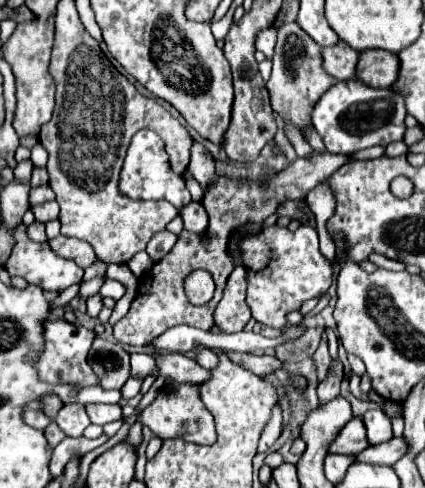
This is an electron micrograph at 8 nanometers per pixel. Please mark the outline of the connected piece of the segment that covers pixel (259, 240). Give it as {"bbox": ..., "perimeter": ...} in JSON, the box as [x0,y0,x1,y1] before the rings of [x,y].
{"bbox":[243,224,333,328],"perimeter":[[[301,224],[295,232],[287,228],[269,226],[261,234],[243,242],[243,264],[247,268],[247,304],[257,322],[281,328],[283,316],[297,310],[303,300],[323,296],[333,282],[333,262],[319,250],[317,230]]]}

